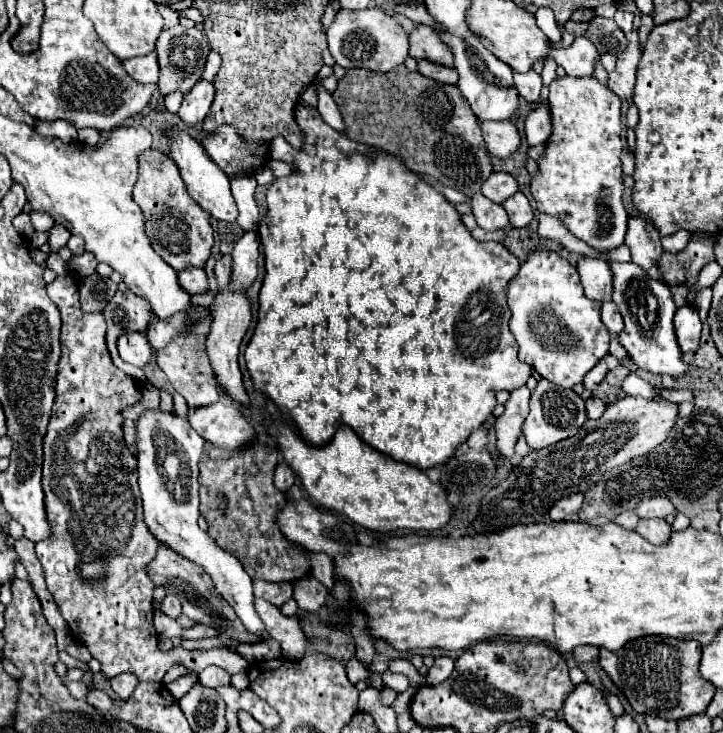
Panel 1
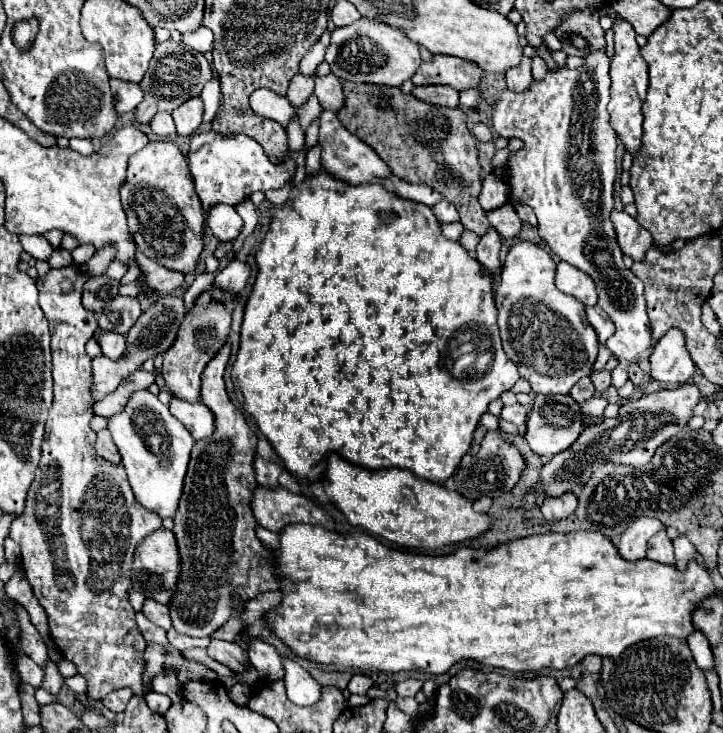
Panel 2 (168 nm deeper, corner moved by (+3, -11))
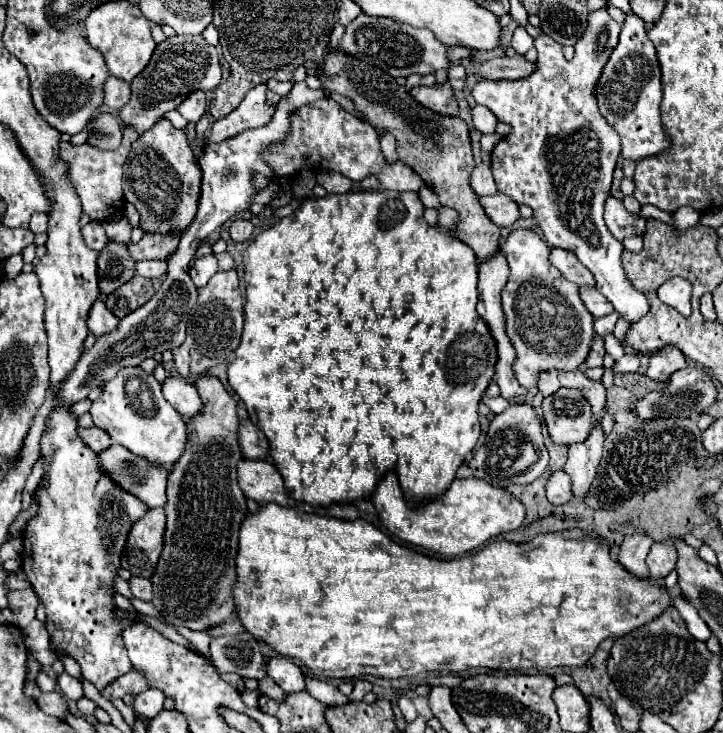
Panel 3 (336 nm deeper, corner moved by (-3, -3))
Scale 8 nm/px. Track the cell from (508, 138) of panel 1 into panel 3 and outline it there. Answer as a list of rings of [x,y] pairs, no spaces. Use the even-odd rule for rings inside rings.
[[[476,104],[476,106],[472,106],[472,122],[474,122],[474,126],[476,126],[480,132],[490,134],[490,132],[494,132],[498,120],[496,120],[496,116],[492,114],[490,108]]]

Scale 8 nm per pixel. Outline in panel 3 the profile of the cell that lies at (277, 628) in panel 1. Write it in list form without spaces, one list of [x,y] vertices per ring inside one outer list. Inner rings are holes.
[[[306,678],[308,684],[308,692],[320,700],[326,706],[342,706],[348,704],[348,696],[344,696],[334,684],[330,682],[320,682],[318,678]]]

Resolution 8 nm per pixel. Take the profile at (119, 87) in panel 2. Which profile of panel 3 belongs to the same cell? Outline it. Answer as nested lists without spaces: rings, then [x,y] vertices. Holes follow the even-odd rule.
[[[108,76],[108,80],[104,82],[104,104],[108,108],[120,110],[128,100],[130,100],[130,84],[116,76]]]

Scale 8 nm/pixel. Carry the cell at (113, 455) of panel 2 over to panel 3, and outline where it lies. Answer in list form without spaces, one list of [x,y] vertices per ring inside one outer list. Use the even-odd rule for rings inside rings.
[[[92,426],[92,428],[80,428],[80,440],[84,440],[84,444],[88,448],[92,448],[94,452],[102,452],[104,448],[112,446],[112,440],[104,434],[104,430]]]

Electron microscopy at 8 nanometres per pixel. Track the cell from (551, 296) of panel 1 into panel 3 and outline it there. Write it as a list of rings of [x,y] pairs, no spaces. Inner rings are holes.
[[[514,230],[502,244],[508,260],[510,276],[502,292],[502,306],[506,314],[506,330],[518,352],[514,374],[526,388],[534,386],[540,372],[546,370],[576,370],[582,368],[592,336],[594,318],[578,296],[578,286],[564,280],[564,276],[548,262],[550,246],[532,230]]]

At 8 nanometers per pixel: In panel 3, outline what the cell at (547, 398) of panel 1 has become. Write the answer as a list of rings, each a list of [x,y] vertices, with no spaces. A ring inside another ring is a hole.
[[[560,388],[556,394],[544,398],[542,418],[556,444],[574,444],[586,440],[588,432],[596,426],[592,406],[580,392],[572,388]]]

